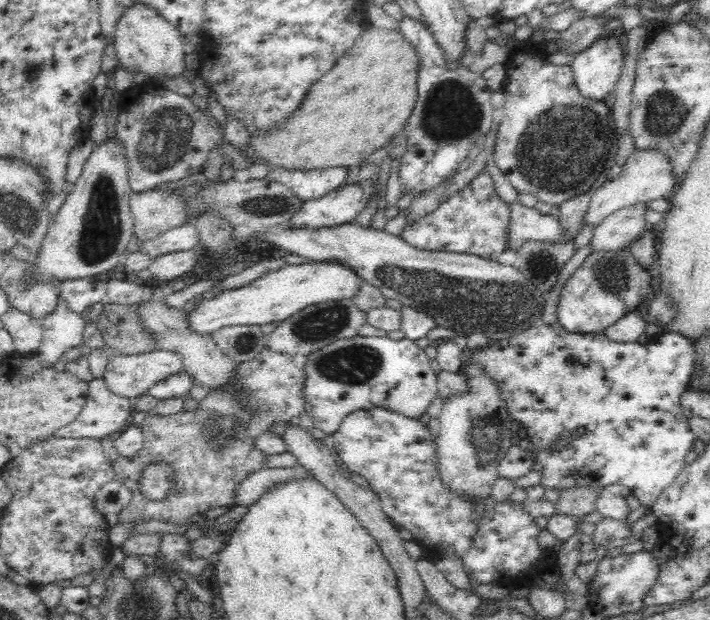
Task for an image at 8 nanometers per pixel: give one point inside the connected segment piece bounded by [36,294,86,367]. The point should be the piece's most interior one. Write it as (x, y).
(62, 329)

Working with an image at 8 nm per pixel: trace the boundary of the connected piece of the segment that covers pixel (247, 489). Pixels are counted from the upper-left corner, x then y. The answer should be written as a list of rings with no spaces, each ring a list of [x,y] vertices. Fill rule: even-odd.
[[[301,464],[292,468],[266,468],[251,472],[241,480],[236,487],[233,506],[249,507],[256,502],[260,496],[269,490],[271,486],[286,482],[288,479],[313,478],[313,474],[306,470]]]

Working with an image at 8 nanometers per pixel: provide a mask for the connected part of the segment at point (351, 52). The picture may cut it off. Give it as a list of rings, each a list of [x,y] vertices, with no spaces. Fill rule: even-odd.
[[[368,26],[356,42],[337,60],[327,72],[306,94],[300,108],[278,128],[270,132],[251,134],[250,144],[246,152],[236,150],[230,142],[220,146],[223,160],[234,167],[234,180],[247,182],[250,179],[247,165],[253,160],[265,160],[272,168],[286,170],[326,169],[331,167],[358,167],[373,152],[385,147],[397,134],[402,134],[404,123],[410,118],[417,98],[417,76],[419,58],[414,47],[398,30],[386,30]]]

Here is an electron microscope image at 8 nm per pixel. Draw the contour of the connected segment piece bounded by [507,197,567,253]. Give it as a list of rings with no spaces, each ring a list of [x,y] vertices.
[[[519,197],[509,204],[510,218],[508,221],[508,250],[517,252],[526,242],[533,241],[538,245],[549,245],[550,243],[564,243],[567,238],[560,221],[553,215],[542,214],[534,206],[528,206],[525,201]]]

